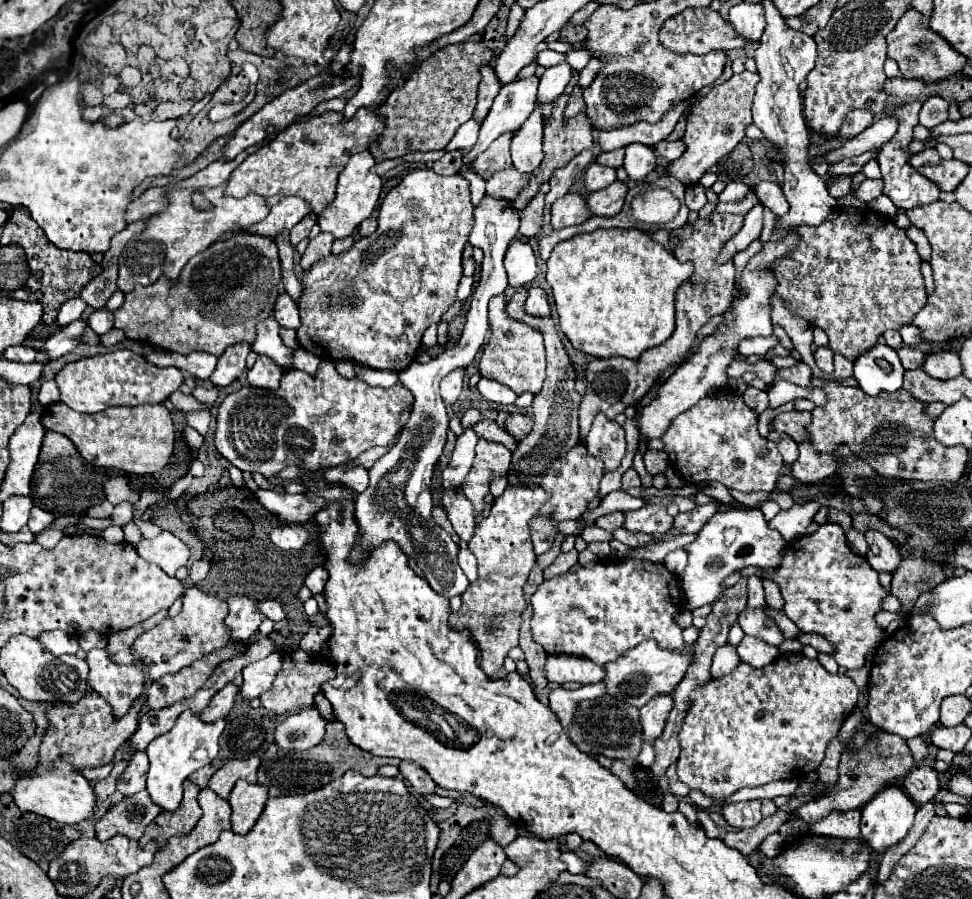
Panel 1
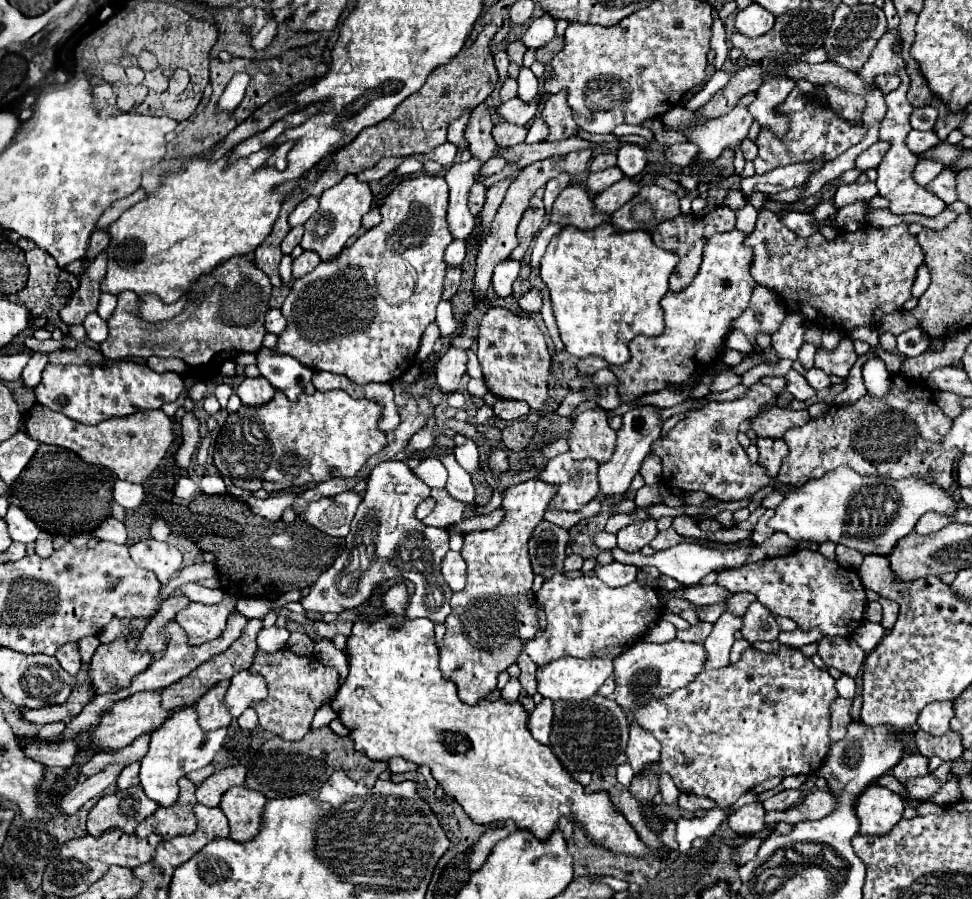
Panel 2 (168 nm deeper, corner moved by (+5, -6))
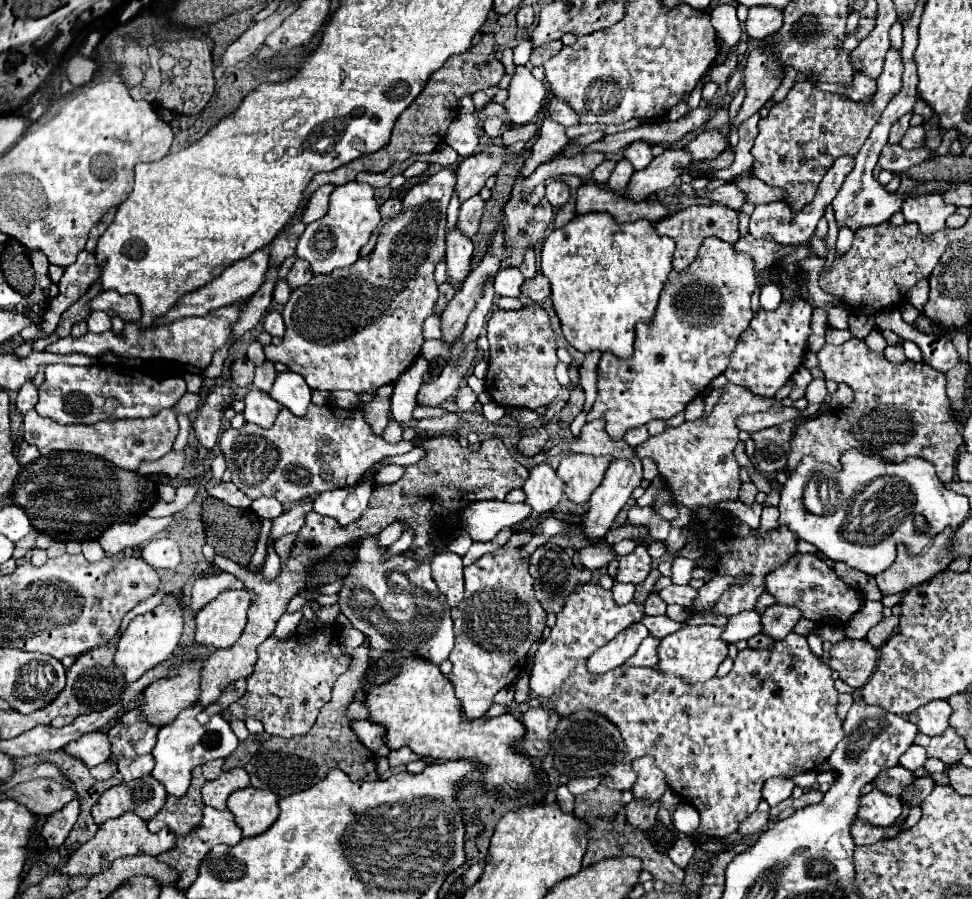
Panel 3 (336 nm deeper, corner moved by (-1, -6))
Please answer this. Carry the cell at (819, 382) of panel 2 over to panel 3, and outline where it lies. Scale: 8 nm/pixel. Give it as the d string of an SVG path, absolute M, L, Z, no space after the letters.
M812 380L810 384L808 384L808 388L806 388L806 394L804 394L804 398L808 400L808 404L822 404L824 402L824 398L826 398L826 384L824 384L824 380Z

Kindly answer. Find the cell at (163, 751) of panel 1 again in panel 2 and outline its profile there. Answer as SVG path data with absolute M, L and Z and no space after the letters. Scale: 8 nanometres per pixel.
M188 706L182 712L178 712L176 716L168 718L162 724L162 728L158 728L152 734L150 750L142 760L140 782L142 782L146 796L162 808L172 806L178 800L178 780L192 770L208 766L212 762L214 754L222 748L224 738L226 738L226 728L218 728L212 732L204 732L200 728L194 706Z

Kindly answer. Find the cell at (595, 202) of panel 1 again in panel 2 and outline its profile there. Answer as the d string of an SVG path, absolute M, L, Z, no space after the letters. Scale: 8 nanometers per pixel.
M622 178L620 182L612 184L604 192L594 196L594 208L604 214L614 214L620 206L624 206L636 192L640 190L640 184L632 182L630 178Z

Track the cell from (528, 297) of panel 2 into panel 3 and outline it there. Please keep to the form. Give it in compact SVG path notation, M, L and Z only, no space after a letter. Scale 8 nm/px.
M538 272L534 278L524 280L522 294L528 296L530 300L534 300L534 302L542 302L544 298L550 296L550 282L548 282L548 278L542 272Z

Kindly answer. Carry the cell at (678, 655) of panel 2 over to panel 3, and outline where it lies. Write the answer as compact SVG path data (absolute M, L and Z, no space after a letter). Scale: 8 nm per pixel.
M684 626L676 630L674 634L662 638L658 648L660 664L656 668L662 672L676 674L686 682L710 680L716 674L718 666L728 656L728 642L722 640L722 632L724 632L724 626Z

